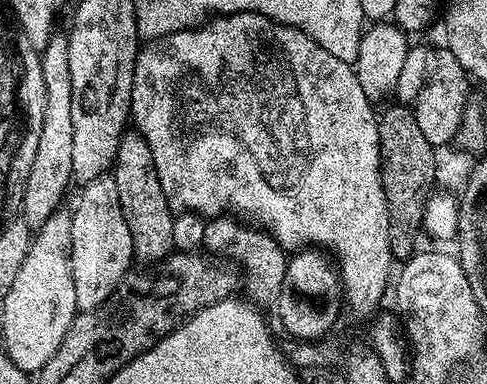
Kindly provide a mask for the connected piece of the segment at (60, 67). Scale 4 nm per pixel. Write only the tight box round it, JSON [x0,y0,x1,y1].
[19,34,75,230]

